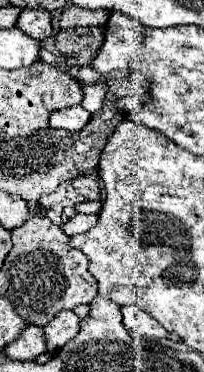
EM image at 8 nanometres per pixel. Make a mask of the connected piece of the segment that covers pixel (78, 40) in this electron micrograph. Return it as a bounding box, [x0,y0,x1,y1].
[55,28,103,66]

